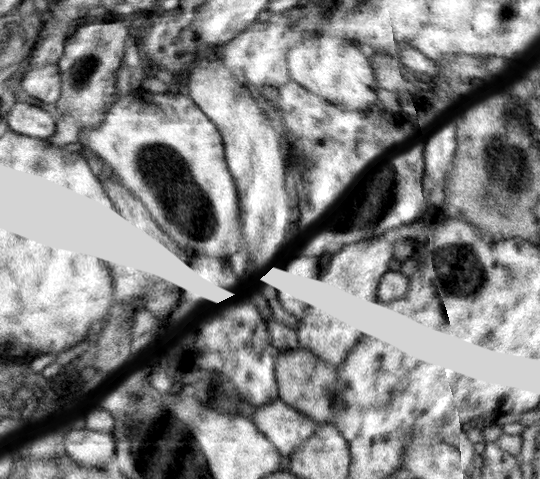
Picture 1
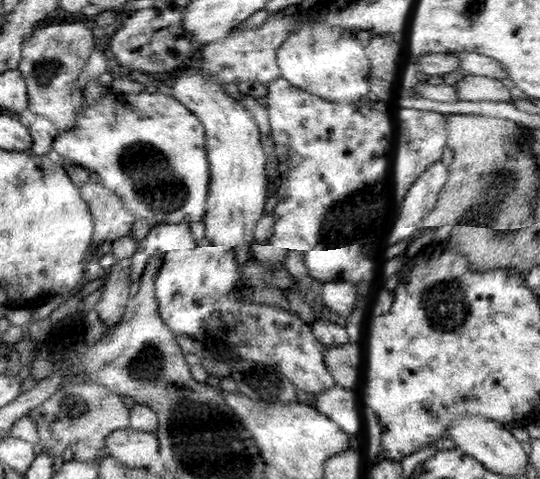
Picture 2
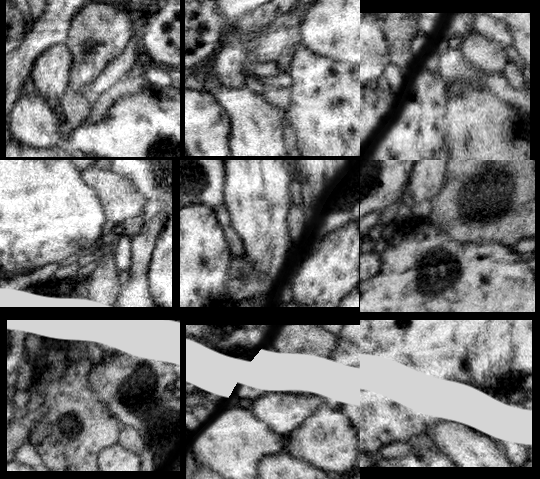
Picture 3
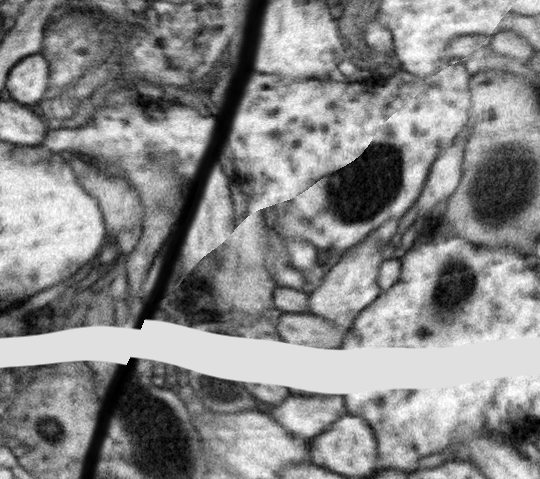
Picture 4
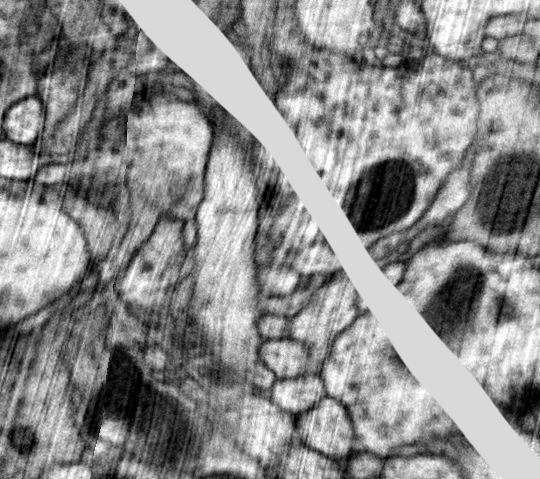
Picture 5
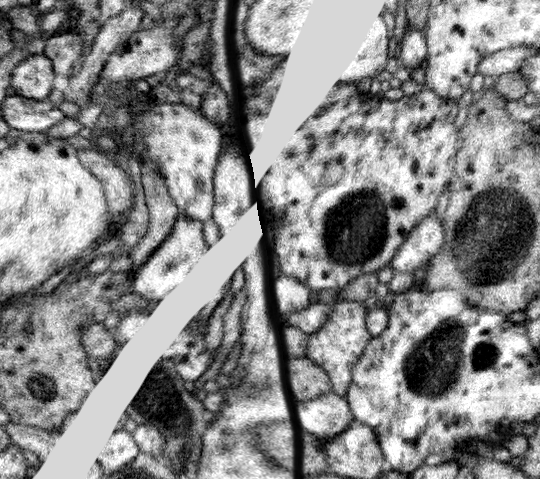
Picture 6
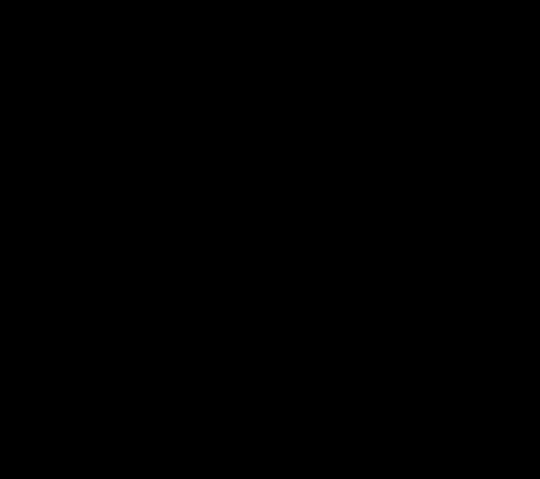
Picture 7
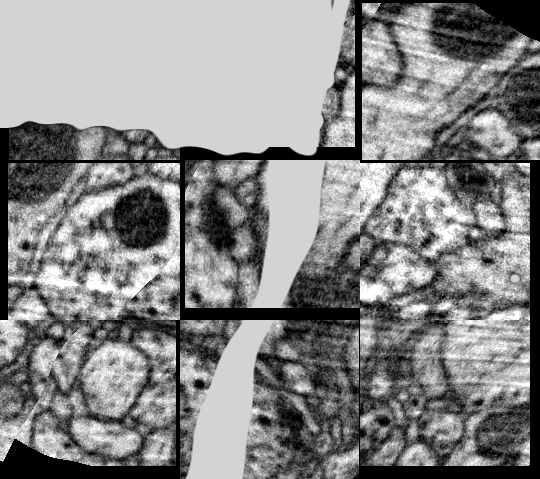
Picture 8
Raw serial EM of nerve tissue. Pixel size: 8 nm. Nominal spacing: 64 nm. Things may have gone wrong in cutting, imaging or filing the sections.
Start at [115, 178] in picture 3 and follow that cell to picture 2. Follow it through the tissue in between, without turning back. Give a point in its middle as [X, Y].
[113, 221]

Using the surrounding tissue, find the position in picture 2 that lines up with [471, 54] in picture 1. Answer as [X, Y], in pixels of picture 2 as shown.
[427, 52]

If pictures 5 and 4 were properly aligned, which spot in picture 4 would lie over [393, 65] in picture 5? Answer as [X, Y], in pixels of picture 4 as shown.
[358, 80]

